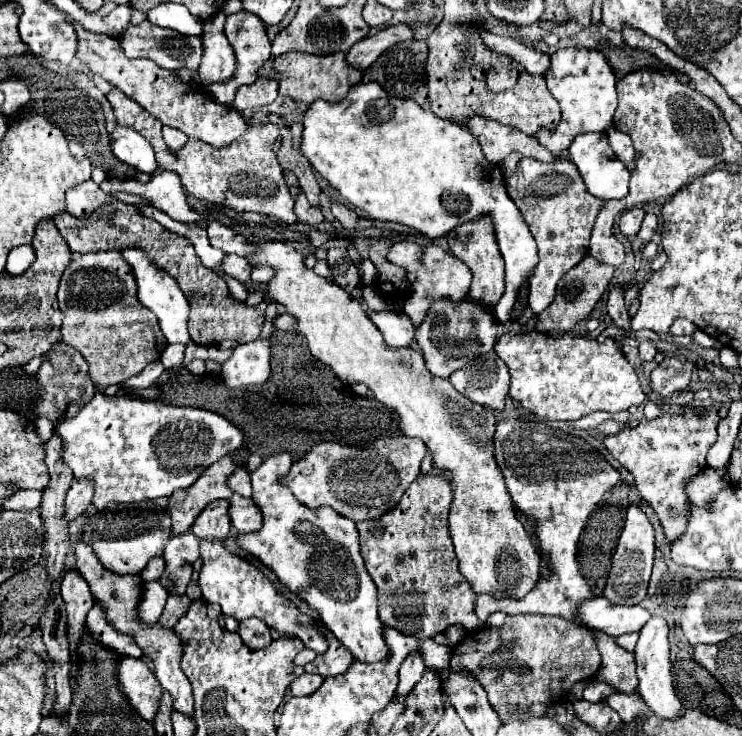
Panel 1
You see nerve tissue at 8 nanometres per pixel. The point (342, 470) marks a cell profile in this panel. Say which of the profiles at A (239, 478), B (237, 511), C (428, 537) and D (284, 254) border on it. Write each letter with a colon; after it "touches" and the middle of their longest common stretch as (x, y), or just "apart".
A: apart
B: apart
C: touches (394, 504)
D: touches (419, 438)

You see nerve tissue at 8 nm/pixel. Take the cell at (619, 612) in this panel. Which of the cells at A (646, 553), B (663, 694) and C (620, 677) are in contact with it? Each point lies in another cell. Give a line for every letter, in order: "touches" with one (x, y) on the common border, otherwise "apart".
A: touches (617, 603)
B: touches (645, 623)
C: touches (605, 632)

